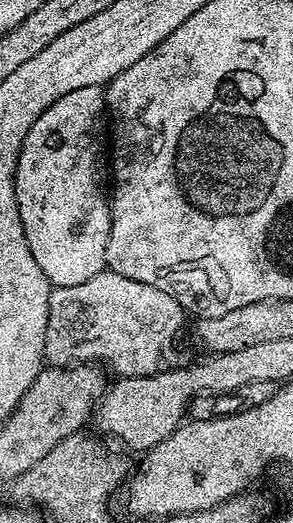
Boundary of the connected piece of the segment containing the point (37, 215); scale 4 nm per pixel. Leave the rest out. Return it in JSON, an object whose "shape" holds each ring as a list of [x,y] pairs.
{"shape":[[[91,86],[90,88],[78,88],[78,92],[66,92],[26,132],[26,140],[22,144],[22,152],[18,156],[16,165],[16,199],[18,200],[18,216],[22,216],[22,228],[26,232],[26,244],[30,244],[30,253],[34,260],[38,260],[38,268],[46,272],[48,281],[53,287],[69,286],[70,284],[82,284],[90,280],[90,276],[98,276],[100,270],[105,269],[106,244],[110,240],[110,224],[112,223],[112,204],[109,191],[106,189],[106,175],[110,170],[110,146],[106,141],[106,94],[101,87]]]}

